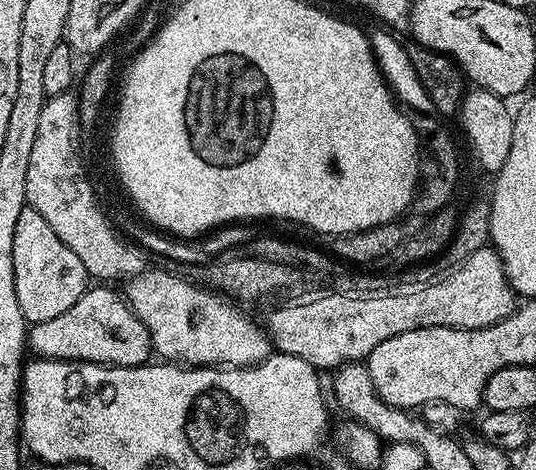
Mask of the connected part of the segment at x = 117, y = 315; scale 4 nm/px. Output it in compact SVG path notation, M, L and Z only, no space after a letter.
M90 286L83 297L79 297L79 301L75 301L75 305L67 309L67 313L52 321L32 324L27 331L28 350L43 359L58 359L68 363L106 363L108 367L139 367L148 364L154 349L147 325L143 325L143 321L139 321L139 317L129 308L128 302L109 287L112 286Z

